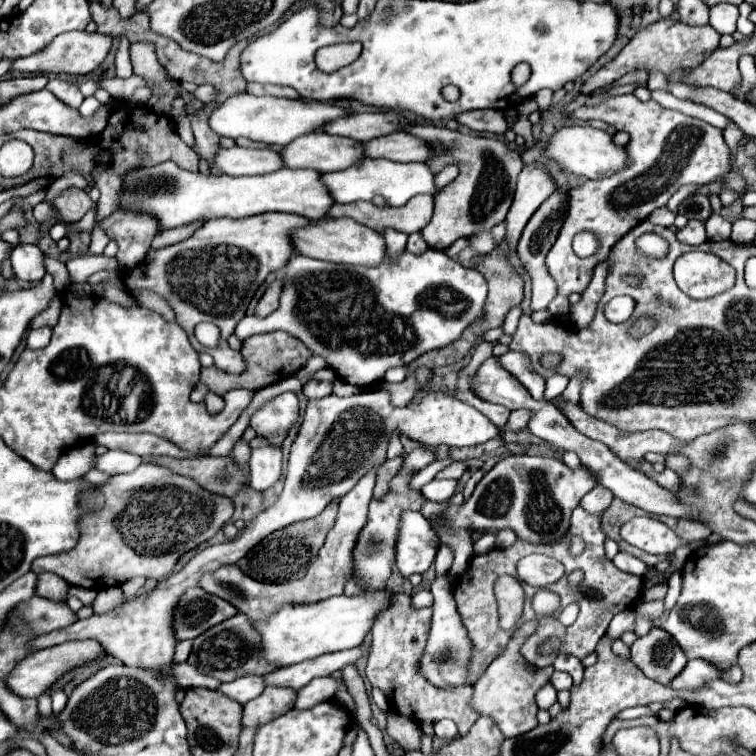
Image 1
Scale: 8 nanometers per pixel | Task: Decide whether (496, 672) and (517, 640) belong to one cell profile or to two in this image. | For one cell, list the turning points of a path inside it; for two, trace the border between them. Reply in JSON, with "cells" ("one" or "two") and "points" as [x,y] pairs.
{"cells":"one","points":[[512,656]]}

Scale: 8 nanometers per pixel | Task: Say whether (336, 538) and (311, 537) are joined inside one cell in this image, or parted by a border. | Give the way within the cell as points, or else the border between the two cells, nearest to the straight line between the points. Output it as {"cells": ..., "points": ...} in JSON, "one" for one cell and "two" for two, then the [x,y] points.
{"cells":"two","points":[[281,583],[288,583],[289,581],[304,577],[311,563],[317,558],[321,547],[323,547],[327,533],[335,524],[340,498]]}

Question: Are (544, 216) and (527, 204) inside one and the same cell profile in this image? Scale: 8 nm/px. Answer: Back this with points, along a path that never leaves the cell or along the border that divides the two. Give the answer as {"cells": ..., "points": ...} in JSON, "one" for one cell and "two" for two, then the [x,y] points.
{"cells":"two","points":[[516,251],[519,239],[523,234],[523,229],[527,226],[533,213],[559,187]]}

